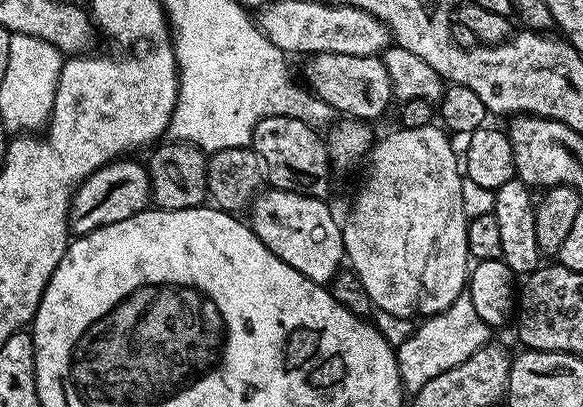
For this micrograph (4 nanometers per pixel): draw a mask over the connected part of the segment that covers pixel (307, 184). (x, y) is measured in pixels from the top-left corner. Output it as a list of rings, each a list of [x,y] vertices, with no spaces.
[[[267,117],[259,121],[253,130],[253,151],[259,157],[264,178],[270,188],[278,191],[294,191],[300,195],[310,195],[325,199],[329,191],[329,149],[324,138],[316,130],[308,127],[295,117]]]

